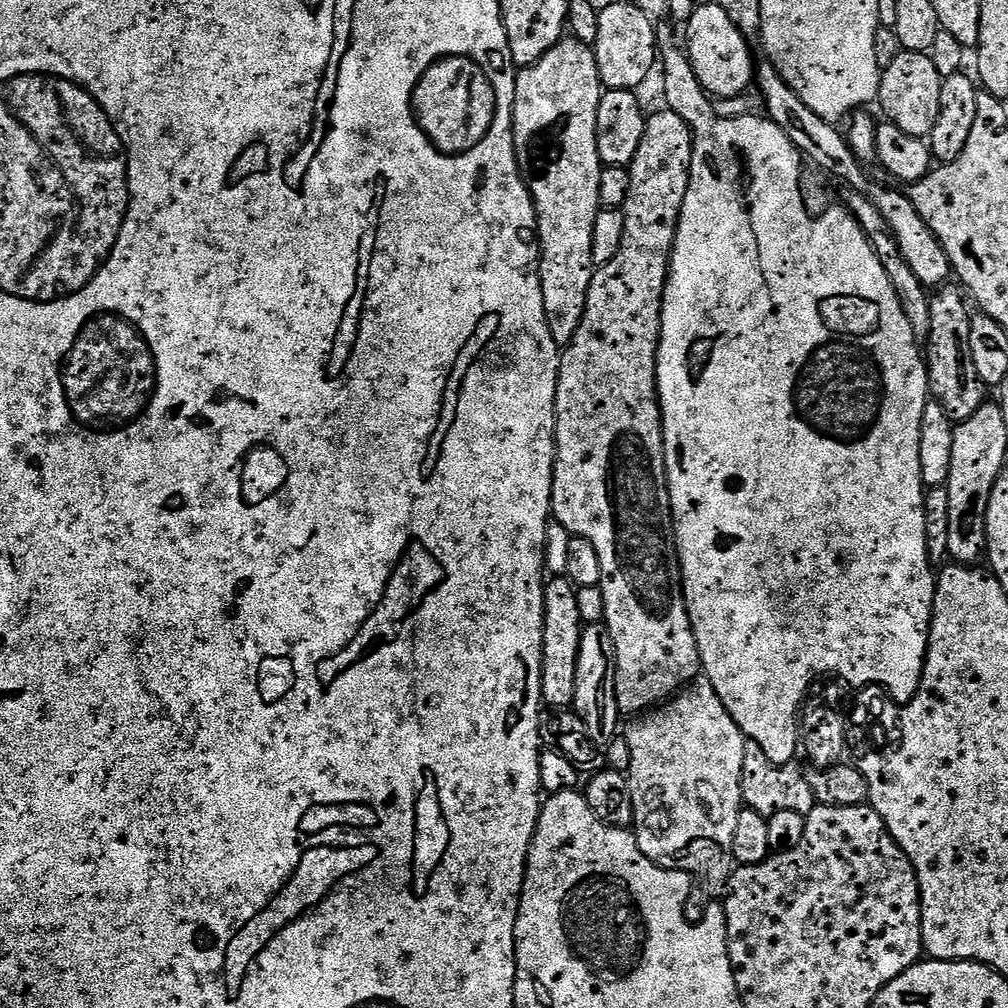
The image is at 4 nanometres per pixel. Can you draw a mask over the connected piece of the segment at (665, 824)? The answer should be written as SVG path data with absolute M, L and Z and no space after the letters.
M697 678L667 702L641 715L628 728L628 779L634 835L642 854L660 868L673 868L699 878L729 863L734 826L742 810L743 746L746 737L707 678Z

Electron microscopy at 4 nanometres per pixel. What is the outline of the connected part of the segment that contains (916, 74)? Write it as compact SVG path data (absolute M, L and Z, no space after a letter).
M903 50L897 53L881 71L878 105L886 114L885 119L906 134L920 139L929 137L940 113L943 77L938 74L929 53Z

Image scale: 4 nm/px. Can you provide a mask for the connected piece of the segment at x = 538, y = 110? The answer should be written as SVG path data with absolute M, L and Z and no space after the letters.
M575 38L559 40L554 47L546 50L546 54L542 54L542 58L538 63L532 65L530 68L521 68L516 74L516 97L512 103L510 131L514 138L516 161L520 167L520 176L523 178L525 184L527 184L528 192L532 195L532 205L536 208L536 234L540 242L540 281L542 282L542 298L546 306L550 334L554 338L554 342L561 346L567 346L572 341L574 334L578 330L578 326L582 322L582 314L586 310L586 298L588 297L594 271L592 263L594 222L596 221L596 215L602 211L602 203L600 204L600 171L602 171L602 165L600 163L600 155L598 154L598 138L596 137L598 106L600 105L601 95L600 71L598 70L598 62L596 61L593 45L583 44L581 40Z

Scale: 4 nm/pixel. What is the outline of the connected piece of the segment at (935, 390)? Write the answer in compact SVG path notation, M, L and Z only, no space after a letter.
M941 286L935 289L931 297L930 334L926 341L924 357L928 366L928 384L931 395L953 417L963 418L974 414L974 410L980 408L982 397L980 397L979 387L972 388L973 373L966 370L966 349L970 338L970 311L968 312L967 306L964 305L966 296L959 287L956 287L957 289L948 287Z

